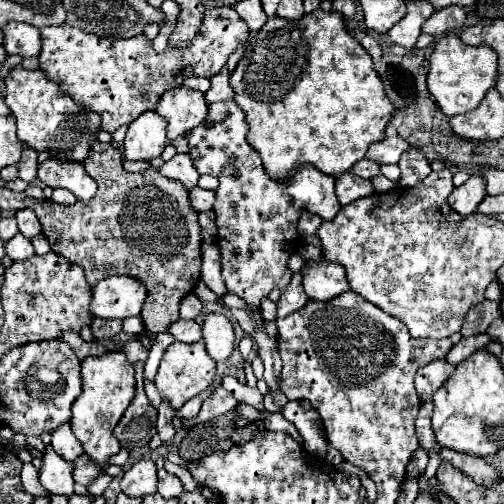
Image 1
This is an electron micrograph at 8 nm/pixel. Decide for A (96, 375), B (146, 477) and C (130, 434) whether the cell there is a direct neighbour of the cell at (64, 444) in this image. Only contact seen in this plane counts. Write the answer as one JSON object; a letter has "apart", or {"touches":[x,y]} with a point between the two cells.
{"A":{"touches":[76,437]},"B":"apart","C":"apart"}

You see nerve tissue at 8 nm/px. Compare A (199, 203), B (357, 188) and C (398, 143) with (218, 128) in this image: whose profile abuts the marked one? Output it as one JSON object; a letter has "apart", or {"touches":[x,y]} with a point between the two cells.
{"A":{"touches":[214,200]},"B":{"touches":[336,193]},"C":"apart"}

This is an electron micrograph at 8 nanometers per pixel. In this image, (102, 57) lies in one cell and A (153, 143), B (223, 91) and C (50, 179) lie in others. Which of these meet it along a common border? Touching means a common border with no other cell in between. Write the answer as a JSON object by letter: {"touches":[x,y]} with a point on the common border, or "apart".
{"A":{"touches":[139,115]},"B":{"touches":[217,72]},"C":"apart"}

